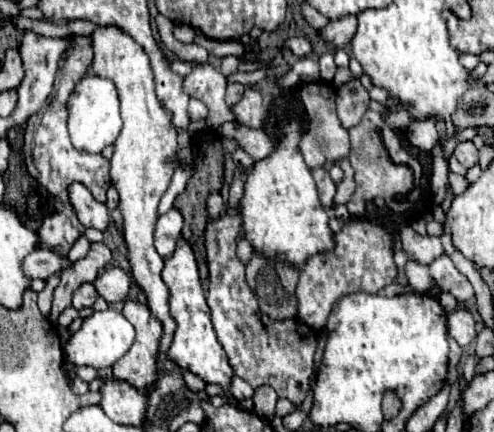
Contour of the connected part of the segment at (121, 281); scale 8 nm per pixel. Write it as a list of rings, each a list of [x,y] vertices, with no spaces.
[[[108,267],[96,277],[94,287],[96,287],[98,295],[104,297],[108,303],[124,301],[130,291],[130,277],[120,267]]]

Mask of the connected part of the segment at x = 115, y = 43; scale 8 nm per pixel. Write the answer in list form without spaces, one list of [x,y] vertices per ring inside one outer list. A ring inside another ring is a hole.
[[[108,25],[98,27],[92,33],[92,47],[94,47],[94,63],[92,73],[104,79],[114,81],[120,101],[124,103],[124,125],[120,135],[114,141],[114,155],[110,159],[110,179],[120,195],[120,213],[124,217],[124,241],[128,245],[128,261],[132,279],[138,287],[146,293],[146,305],[162,323],[162,337],[158,349],[158,363],[168,359],[166,351],[172,343],[176,321],[170,315],[170,291],[160,277],[164,259],[158,255],[154,247],[154,227],[158,219],[158,201],[162,193],[168,189],[170,177],[176,165],[170,159],[176,155],[176,129],[170,121],[168,109],[158,101],[154,89],[154,73],[150,67],[150,59],[144,49],[122,29]]]

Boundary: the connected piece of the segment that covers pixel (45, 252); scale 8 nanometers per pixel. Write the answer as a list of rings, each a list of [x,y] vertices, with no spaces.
[[[44,247],[34,249],[34,253],[30,253],[24,261],[24,269],[30,279],[50,279],[52,275],[56,275],[68,267],[72,267],[68,257],[58,255]]]

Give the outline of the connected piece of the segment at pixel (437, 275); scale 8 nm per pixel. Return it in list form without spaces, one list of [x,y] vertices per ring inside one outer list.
[[[448,255],[438,257],[438,261],[430,265],[430,277],[440,291],[452,293],[458,301],[468,301],[474,297],[474,289],[470,281],[454,267]]]

